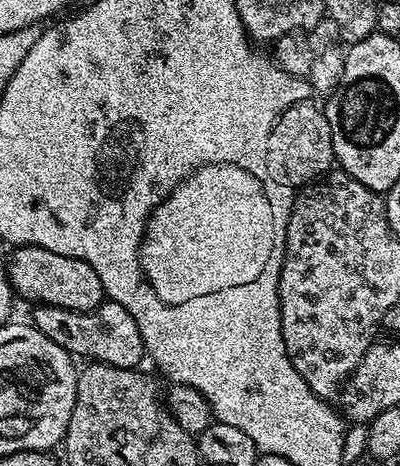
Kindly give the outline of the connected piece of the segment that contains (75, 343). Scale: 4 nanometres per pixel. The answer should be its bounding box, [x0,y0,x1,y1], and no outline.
[32,301,146,368]

